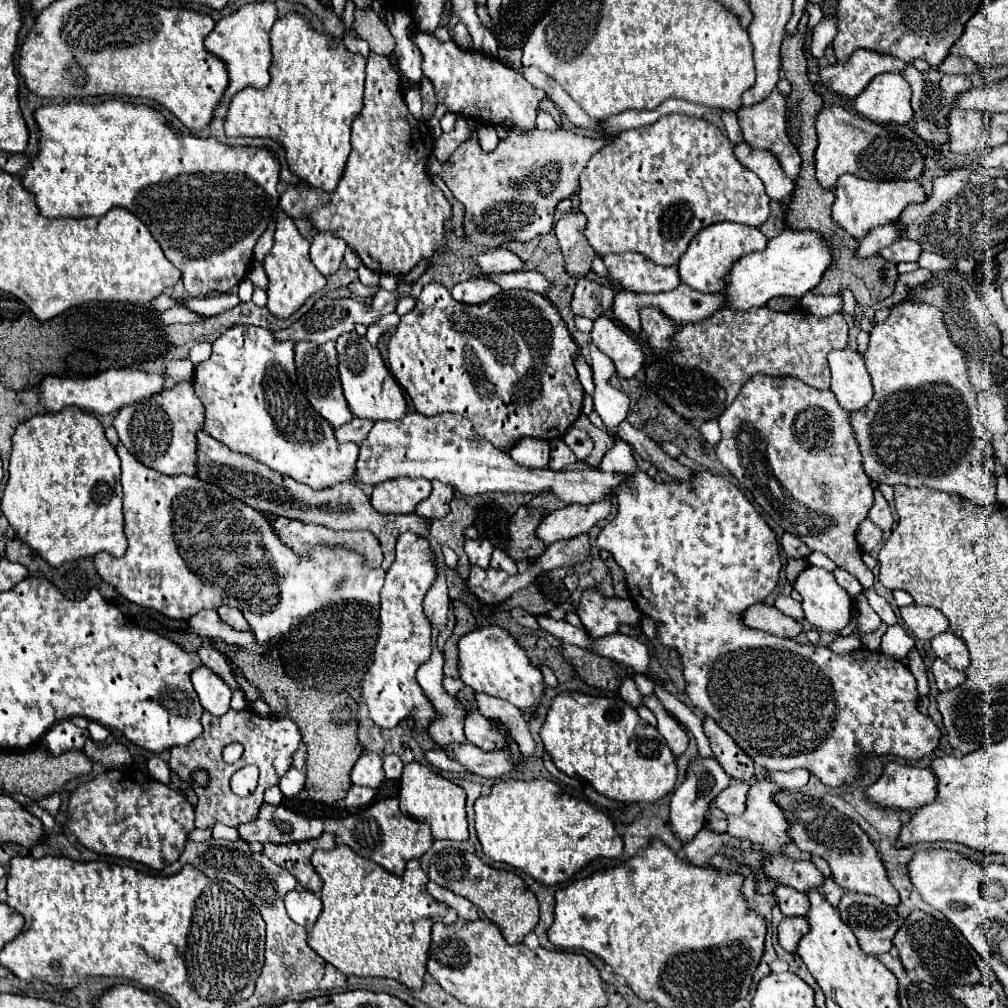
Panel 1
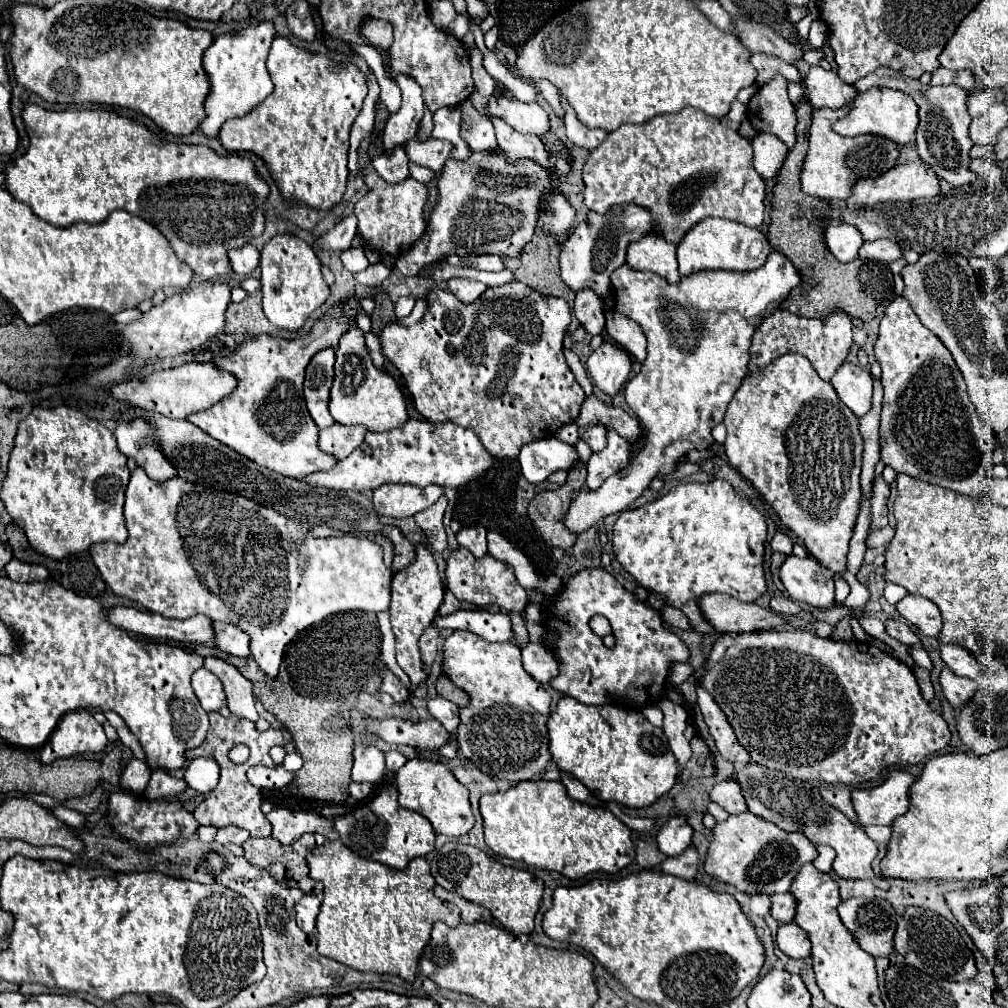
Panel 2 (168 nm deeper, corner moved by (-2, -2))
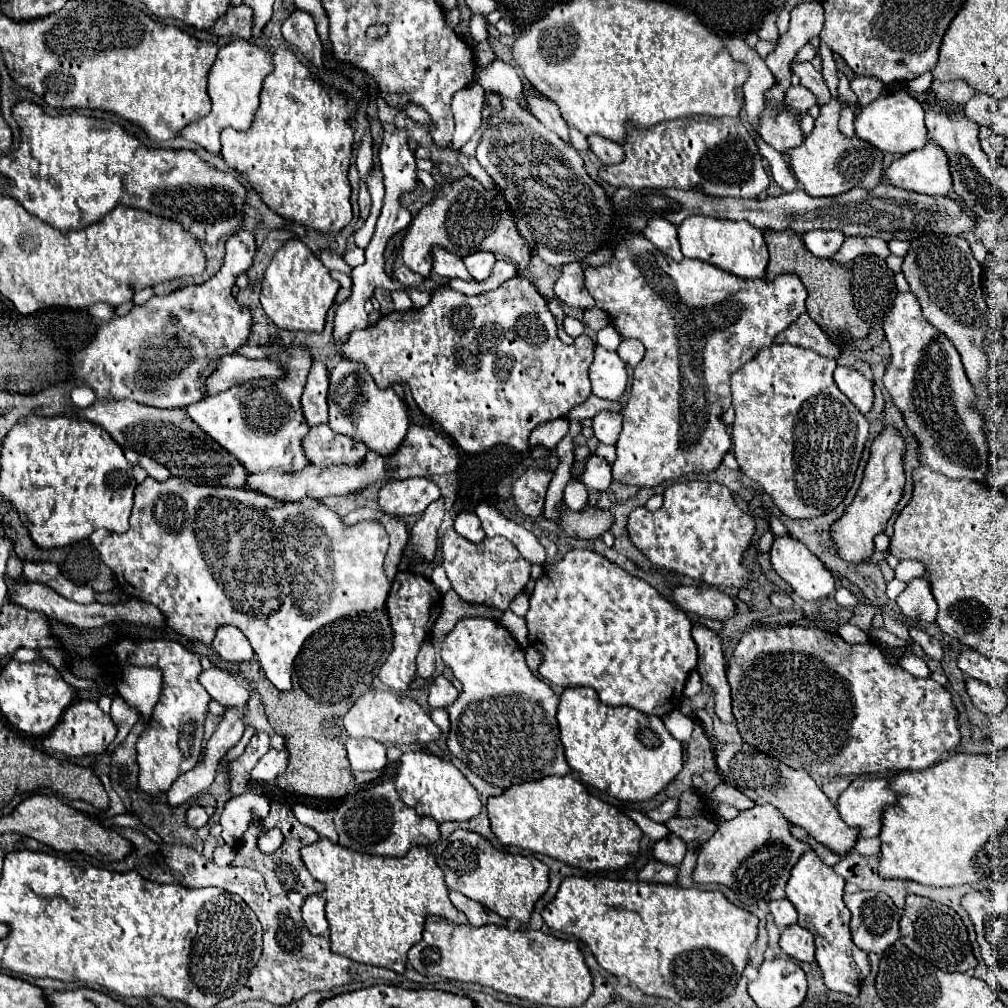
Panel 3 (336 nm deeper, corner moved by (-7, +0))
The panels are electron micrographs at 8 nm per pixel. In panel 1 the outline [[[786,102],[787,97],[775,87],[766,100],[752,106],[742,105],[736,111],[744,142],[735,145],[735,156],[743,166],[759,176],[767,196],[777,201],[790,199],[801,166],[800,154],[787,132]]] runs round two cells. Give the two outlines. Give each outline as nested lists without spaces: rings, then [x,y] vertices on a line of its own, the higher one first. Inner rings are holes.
[[[775,87],[767,96],[766,100],[758,102],[752,106],[741,106],[736,111],[739,118],[739,126],[746,144],[753,148],[767,150],[772,152],[778,158],[779,163],[785,171],[785,175],[796,181],[801,166],[801,157],[797,147],[792,144],[787,132],[787,97]]]
[[[744,141],[735,145],[734,153],[743,166],[759,176],[770,199],[777,201],[790,199],[795,182],[785,175],[778,158],[772,152],[753,148]]]

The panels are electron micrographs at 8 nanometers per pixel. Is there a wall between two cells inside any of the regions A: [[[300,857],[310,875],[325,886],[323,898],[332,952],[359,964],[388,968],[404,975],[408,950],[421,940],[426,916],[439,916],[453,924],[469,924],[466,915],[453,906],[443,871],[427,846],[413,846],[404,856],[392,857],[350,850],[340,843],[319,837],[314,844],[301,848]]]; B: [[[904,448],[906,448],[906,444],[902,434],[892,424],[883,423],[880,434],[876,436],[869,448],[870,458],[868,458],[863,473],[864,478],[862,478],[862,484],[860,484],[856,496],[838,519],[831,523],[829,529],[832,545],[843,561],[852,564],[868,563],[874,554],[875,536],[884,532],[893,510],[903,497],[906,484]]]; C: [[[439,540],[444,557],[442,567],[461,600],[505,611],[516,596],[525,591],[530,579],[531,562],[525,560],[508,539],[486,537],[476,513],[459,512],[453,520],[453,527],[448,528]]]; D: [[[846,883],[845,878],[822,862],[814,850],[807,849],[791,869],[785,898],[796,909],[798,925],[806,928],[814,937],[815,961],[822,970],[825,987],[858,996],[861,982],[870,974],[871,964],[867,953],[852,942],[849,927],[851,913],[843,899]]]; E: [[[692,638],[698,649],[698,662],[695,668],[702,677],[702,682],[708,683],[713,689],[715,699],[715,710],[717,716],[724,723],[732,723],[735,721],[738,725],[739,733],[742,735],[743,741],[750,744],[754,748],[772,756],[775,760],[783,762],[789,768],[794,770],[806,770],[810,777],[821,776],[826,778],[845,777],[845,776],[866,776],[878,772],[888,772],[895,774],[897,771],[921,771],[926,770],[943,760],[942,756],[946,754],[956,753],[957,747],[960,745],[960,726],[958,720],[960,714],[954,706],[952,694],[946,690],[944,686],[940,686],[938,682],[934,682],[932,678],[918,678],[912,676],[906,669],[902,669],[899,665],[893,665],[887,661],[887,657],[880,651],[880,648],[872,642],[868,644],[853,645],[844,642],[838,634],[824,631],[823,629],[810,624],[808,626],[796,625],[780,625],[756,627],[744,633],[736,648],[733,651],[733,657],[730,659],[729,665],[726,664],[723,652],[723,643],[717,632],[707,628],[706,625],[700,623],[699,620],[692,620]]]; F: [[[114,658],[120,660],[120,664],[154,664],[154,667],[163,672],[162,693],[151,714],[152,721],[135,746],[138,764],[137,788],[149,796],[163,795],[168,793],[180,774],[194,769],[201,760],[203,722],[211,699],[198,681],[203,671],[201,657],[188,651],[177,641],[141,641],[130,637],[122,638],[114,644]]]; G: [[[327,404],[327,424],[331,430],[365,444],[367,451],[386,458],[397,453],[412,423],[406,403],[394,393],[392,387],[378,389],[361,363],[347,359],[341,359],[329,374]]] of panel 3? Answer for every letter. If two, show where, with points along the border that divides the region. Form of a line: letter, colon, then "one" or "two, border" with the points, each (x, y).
A: one
B: one
C: two, border (453, 526), (453, 529), (459, 535), (475, 543), (485, 537)
D: one
E: two, border (727, 665), (726, 678), (730, 689), (730, 707), (735, 720)
F: one
G: one

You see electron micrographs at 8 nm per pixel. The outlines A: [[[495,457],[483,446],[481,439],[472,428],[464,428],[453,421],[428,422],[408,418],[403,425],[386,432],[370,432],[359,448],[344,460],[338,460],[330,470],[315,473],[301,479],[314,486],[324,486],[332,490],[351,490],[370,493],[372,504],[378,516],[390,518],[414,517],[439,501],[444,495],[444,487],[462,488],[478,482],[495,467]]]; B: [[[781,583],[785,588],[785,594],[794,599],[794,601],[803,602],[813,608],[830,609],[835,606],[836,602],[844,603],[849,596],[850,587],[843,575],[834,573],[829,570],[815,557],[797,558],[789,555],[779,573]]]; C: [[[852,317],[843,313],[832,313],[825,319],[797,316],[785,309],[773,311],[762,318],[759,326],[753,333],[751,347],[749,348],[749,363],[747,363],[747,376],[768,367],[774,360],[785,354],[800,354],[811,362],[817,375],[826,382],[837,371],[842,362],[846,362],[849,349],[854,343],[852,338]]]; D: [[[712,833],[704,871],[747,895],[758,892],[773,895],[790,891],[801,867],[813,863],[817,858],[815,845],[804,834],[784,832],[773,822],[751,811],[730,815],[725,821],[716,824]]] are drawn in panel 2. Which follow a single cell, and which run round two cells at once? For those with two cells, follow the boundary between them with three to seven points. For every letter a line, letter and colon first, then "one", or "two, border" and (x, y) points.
A: two, border (443, 487), (436, 483), (420, 487), (418, 485), (392, 482), (382, 483), (369, 492)
B: two, border (836, 574), (833, 577), (834, 599), (836, 601)
C: one
D: one

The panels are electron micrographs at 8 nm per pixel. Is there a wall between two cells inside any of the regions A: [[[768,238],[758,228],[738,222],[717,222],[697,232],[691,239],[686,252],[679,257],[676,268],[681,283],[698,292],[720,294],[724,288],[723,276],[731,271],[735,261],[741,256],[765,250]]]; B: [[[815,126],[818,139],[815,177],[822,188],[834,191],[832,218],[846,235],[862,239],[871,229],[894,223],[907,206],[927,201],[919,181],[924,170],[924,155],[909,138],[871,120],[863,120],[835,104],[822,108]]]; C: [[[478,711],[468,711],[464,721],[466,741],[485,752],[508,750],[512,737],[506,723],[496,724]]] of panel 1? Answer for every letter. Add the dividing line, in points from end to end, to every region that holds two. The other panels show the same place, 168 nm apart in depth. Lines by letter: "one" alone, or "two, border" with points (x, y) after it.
A: one
B: two, border (918, 180), (899, 178), (865, 179), (846, 172), (835, 182), (833, 190)
C: one

